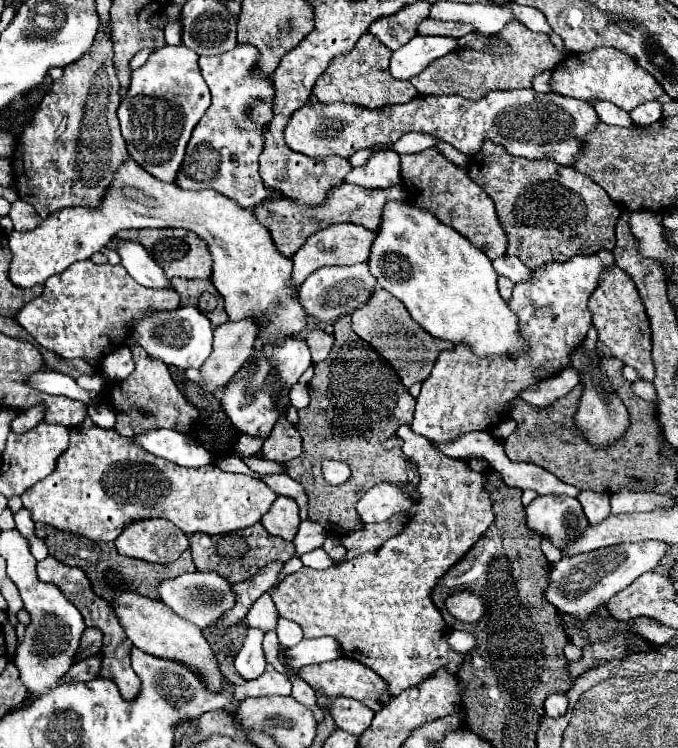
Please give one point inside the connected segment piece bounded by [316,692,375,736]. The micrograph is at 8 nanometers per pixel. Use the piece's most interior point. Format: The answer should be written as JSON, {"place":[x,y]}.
{"place":[349,714]}

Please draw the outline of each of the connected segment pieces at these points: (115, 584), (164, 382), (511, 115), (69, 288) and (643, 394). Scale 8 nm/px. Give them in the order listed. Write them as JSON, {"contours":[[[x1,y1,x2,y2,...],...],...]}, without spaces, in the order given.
{"contours":[[[40,522,36,524,36,536,48,544,50,556,54,556,56,560,60,560,66,566,80,568,88,576,94,594,104,598,108,604,112,604,112,598,116,598,120,592,126,592,126,590,148,596,152,600,160,600,158,598,158,582,162,582,166,578,176,578,176,574,196,570,196,566,192,562,192,556,190,556,190,550,186,550,176,562,150,564,150,562,144,562,144,560,120,556,112,542,92,542,92,540,86,540,82,536,76,536,76,534,70,534,70,532,64,532,64,530,50,528,48,524,40,524]],[[132,346,130,350,134,354,136,368,126,380,118,382,112,390,114,410,122,414,122,418,128,420,130,426,120,426,120,416,116,416,114,430,120,436,128,436,128,438,132,438,134,434,142,434,142,430,156,430,156,428,170,428,180,434,188,434,194,428,198,410,180,394,180,390,176,388,170,376,168,366,162,364,160,360,148,358,148,354,140,346]],[[494,90,480,100,418,94,406,104,392,104,380,110,310,100,288,120,284,128,284,140,290,150,310,158,350,158,356,150,394,144,408,132,422,132,452,144,466,156,476,154,482,148,482,142,492,140,504,146,508,154,518,158,550,158,562,166,572,166,576,154,582,150,584,136,594,130,598,120,600,118,594,108,584,100,554,92,538,94,534,90]],[[90,260,84,262,76,262,70,268,66,268,62,274,52,276,46,284,44,284,44,294,34,298,32,302,28,302,16,316,16,320,26,328,26,332,30,332,34,336,34,340,60,354,62,358,102,358,108,352,116,350,118,346,124,344,126,336,128,336,128,324,130,320,142,320,146,318,146,310,148,308,156,308,156,310,176,310,180,306,180,296,176,294,176,290,152,290,152,288,144,288,140,286,122,266,112,266,112,264,102,264,96,266]],[[638,380,638,382,634,382,634,384,632,384,632,390,634,390,634,394,636,394,636,396,640,396,640,398,644,398,644,400,648,400,648,402,652,402,652,404,656,404,656,406,658,406,658,394,656,394,656,390,654,390,652,382]]]}

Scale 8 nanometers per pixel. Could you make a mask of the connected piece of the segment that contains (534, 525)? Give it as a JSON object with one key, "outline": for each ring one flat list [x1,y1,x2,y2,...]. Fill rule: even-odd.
{"outline":[[536,496,526,508,526,526,562,550,570,538,576,538,586,530,588,520,576,498]]}

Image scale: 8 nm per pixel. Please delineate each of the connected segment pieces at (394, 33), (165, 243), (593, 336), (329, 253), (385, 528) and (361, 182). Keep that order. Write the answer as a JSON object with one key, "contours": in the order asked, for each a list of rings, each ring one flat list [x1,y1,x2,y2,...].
{"contours":[[[428,2,408,4,392,16,374,20,368,32,382,40,382,44,386,44,390,50,398,50,418,34,418,26,422,20,428,18,428,10,430,10]],[[174,228,122,230,116,234,116,238,136,240,144,248,148,248,148,252,162,266,162,270,166,272,168,278,174,278,174,276,178,276,178,278,210,278,210,274,212,274,212,258,210,258,206,244,200,238,196,238,196,234,192,234,188,230,178,230,178,228,176,230]],[[590,326,588,336,572,352,574,358,570,360,570,368,576,368,580,372,580,384,584,386,580,402,578,402,578,410,574,414,574,424,592,446,610,448,610,444,616,444,622,438,622,434,626,432,626,428,630,426,630,416,628,416,626,406,618,398,618,394,612,390,612,384,606,378,606,372,602,372,600,358,596,354,596,346,598,346,598,332,594,326]],[[334,224,330,228,320,230,318,234,310,236,306,240,306,244,292,256,294,284,300,286,314,270,318,270,322,266,352,266,352,264,366,262,370,258,370,246,372,246,374,238,376,238,376,232,366,230,360,224]],[[394,514,386,522,366,524,362,530,356,530,356,532,340,536,342,538,342,546,346,546,346,558,344,560,350,560,350,558,356,558,356,556,380,550,382,544,388,538,396,536,402,530,404,522,406,522,406,518,402,514]],[[378,150,366,166,352,168,346,182,364,188,388,188,400,184,400,156,390,150]]]}

